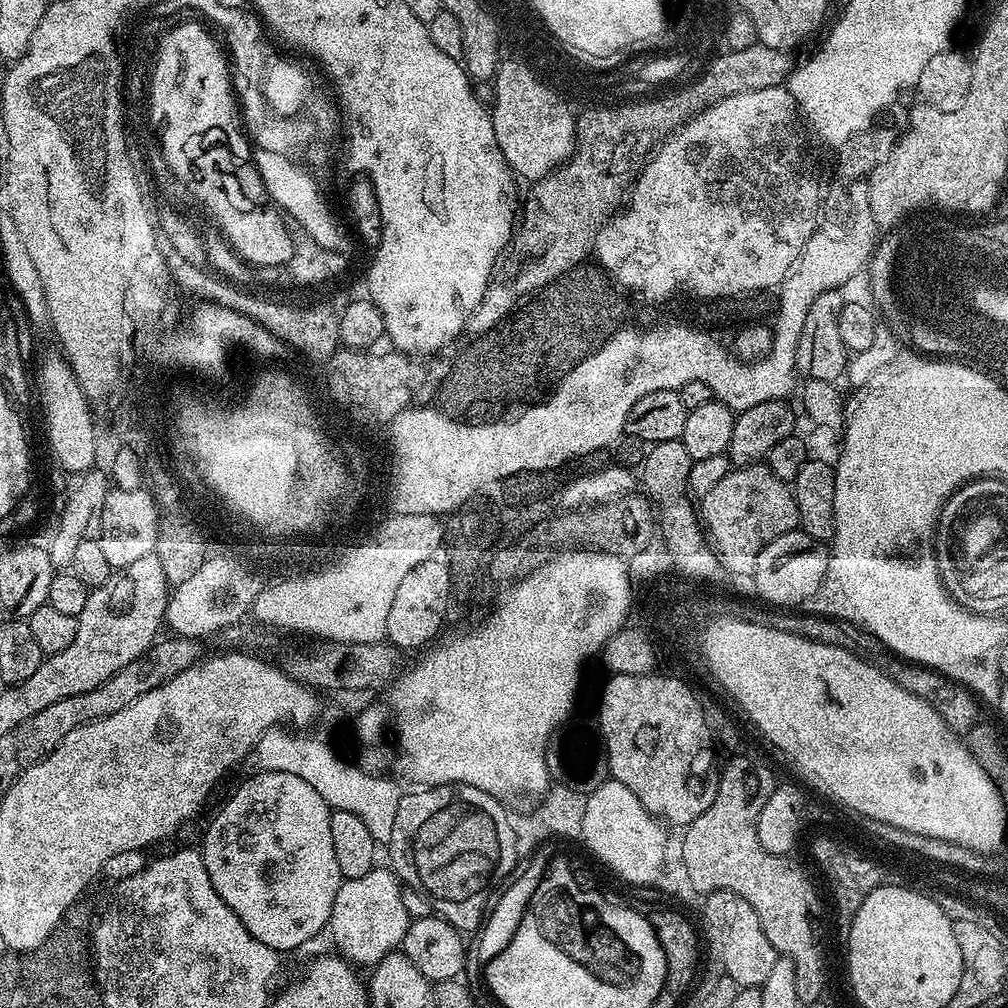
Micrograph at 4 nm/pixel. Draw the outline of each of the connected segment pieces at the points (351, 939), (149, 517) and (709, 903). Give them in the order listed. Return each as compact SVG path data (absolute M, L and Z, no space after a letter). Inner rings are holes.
M377 866L370 874L362 874L362 878L344 880L334 898L330 919L332 940L340 947L339 955L356 966L379 965L382 957L403 945L410 923L406 906L402 906L402 884L396 881L397 873L384 868Z
M109 487L105 506L102 509L100 545L102 554L106 554L106 562L110 562L113 570L129 568L140 558L153 555L159 536L160 511L157 499L148 491L139 487L134 490L122 490Z
M709 892L704 900L704 924L709 928L708 940L720 959L722 972L741 988L759 988L774 966L778 954L770 946L754 908L736 892Z

